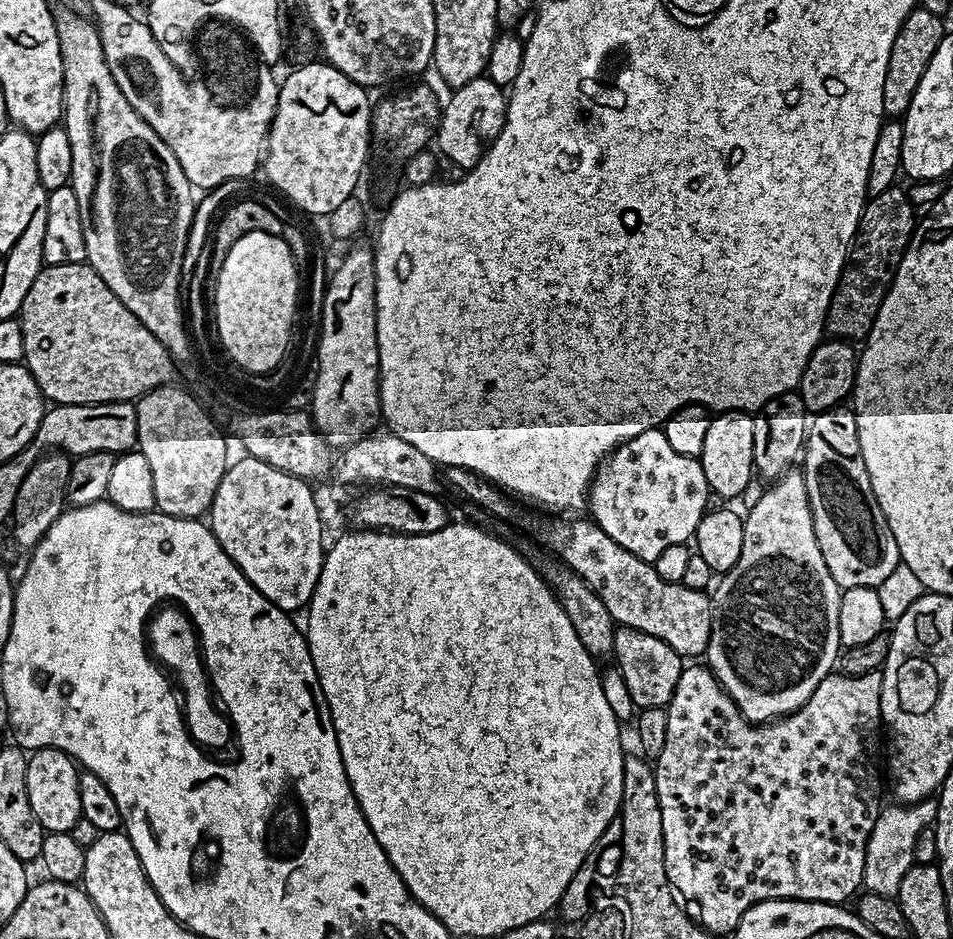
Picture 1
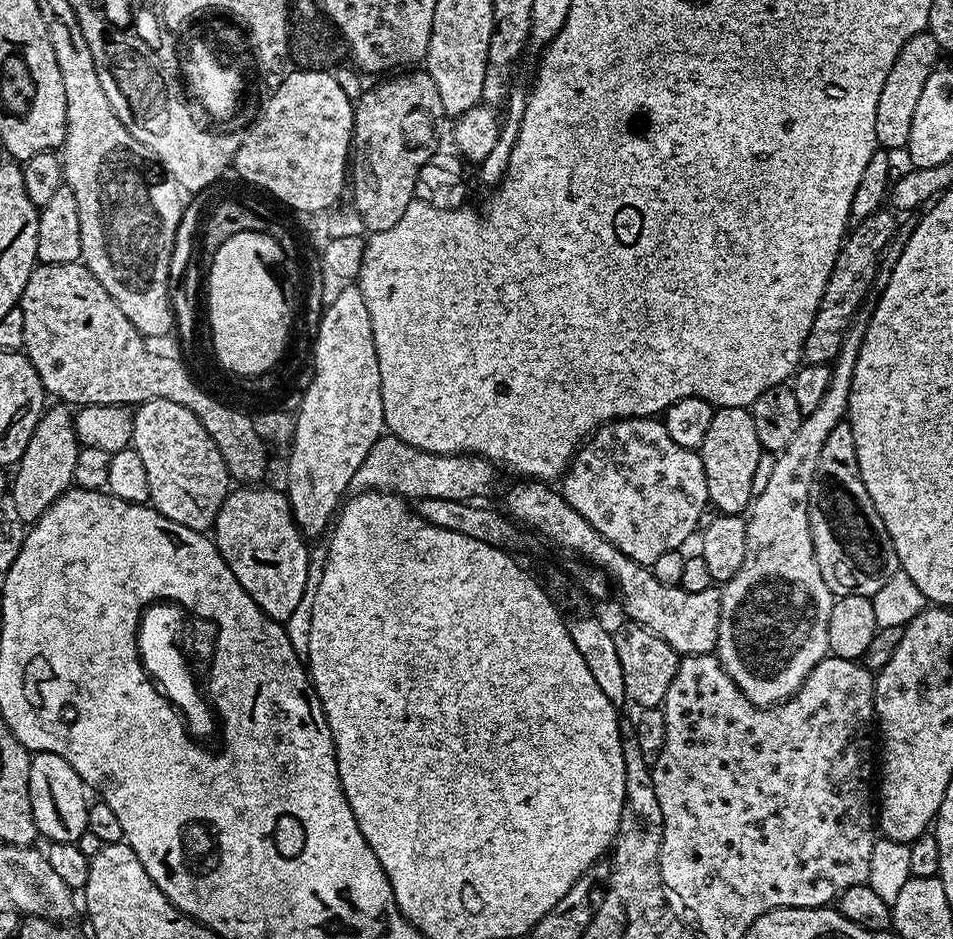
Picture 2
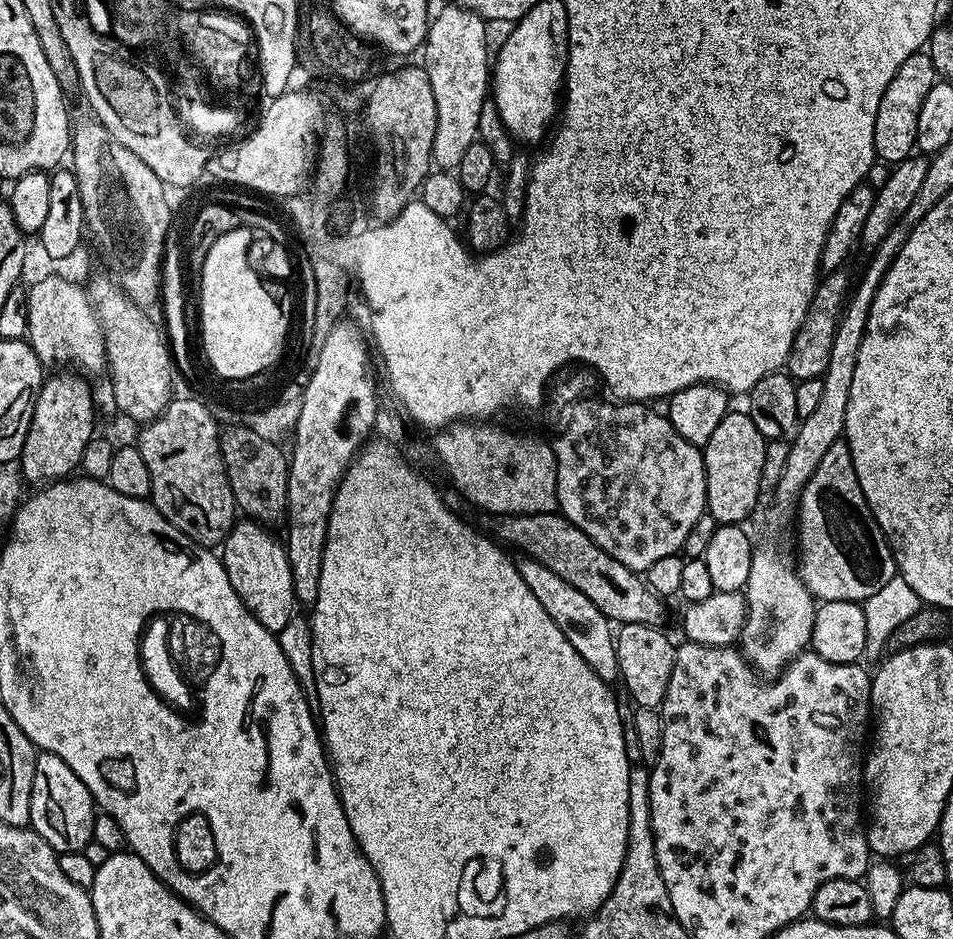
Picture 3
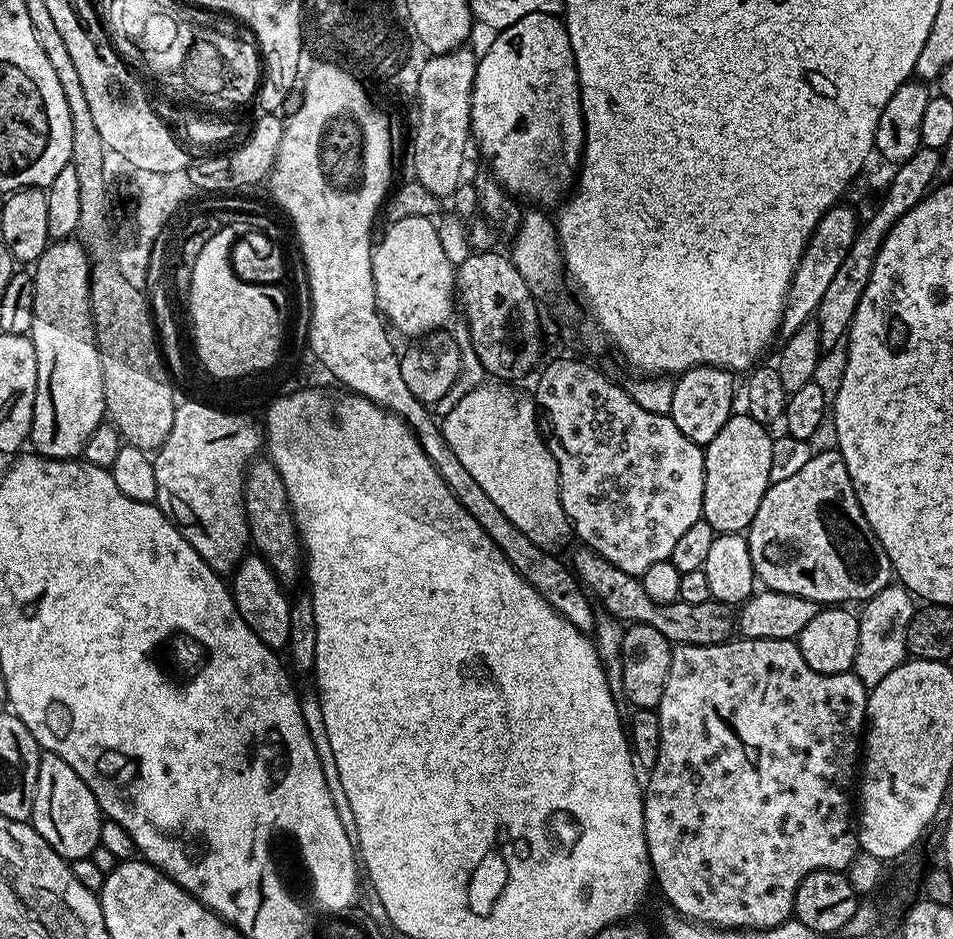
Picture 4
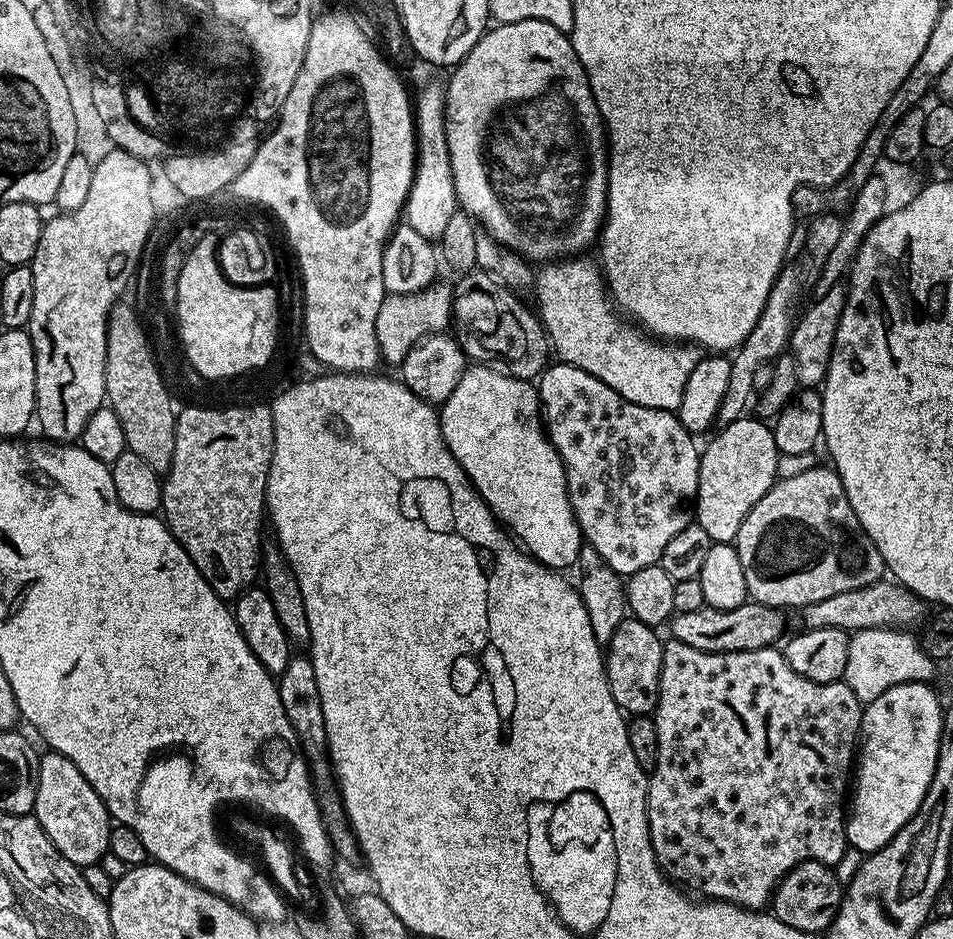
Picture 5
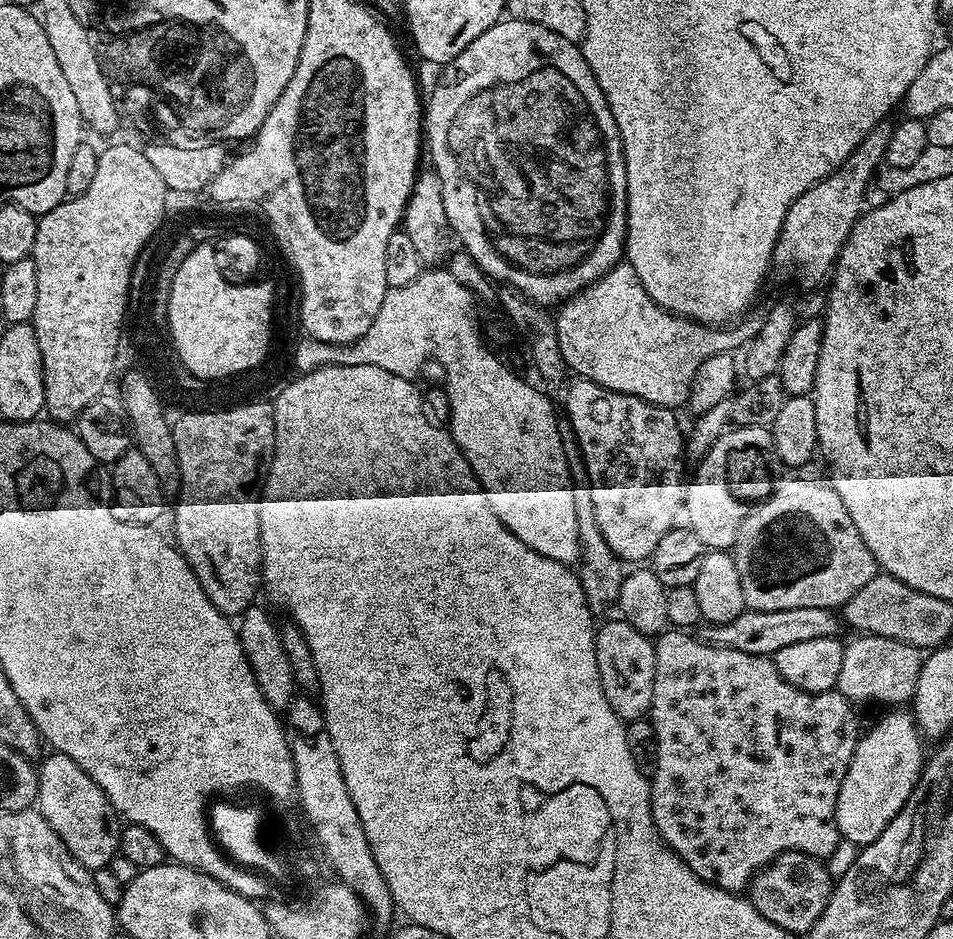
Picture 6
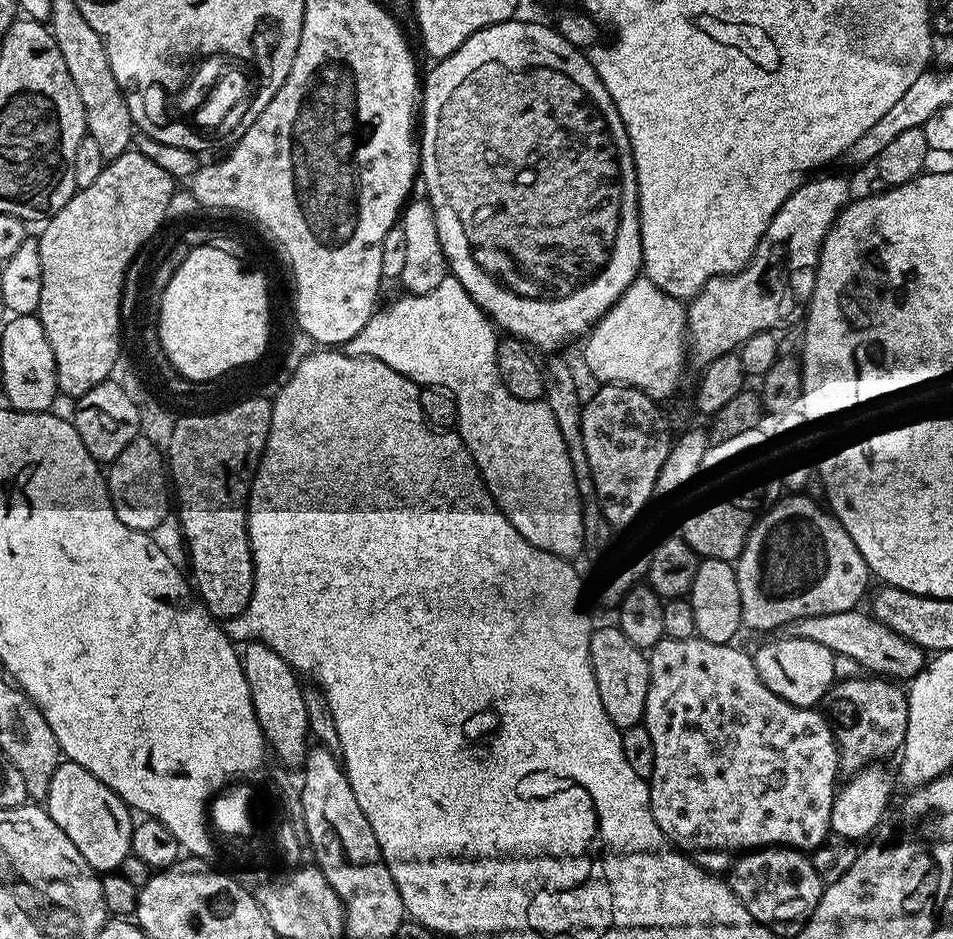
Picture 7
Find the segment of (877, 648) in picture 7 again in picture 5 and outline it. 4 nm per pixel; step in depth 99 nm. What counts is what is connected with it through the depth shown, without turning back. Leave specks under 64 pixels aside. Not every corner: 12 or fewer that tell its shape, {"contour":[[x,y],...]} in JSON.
{"contour":[[781,609],[676,612],[673,640],[703,652],[771,648],[785,639]]}

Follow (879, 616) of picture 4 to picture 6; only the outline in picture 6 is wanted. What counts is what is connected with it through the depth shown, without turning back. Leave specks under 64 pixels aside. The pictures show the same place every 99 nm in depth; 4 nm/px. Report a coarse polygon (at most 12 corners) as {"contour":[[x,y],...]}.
{"contour":[[860,634],[835,691],[856,706],[907,705],[921,649]]}

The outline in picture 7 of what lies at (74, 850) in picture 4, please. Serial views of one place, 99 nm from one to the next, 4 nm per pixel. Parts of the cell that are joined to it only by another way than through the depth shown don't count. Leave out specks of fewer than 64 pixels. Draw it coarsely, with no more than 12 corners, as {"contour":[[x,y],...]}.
{"contour":[[65,759],[46,811],[98,874],[130,855],[133,813]]}

